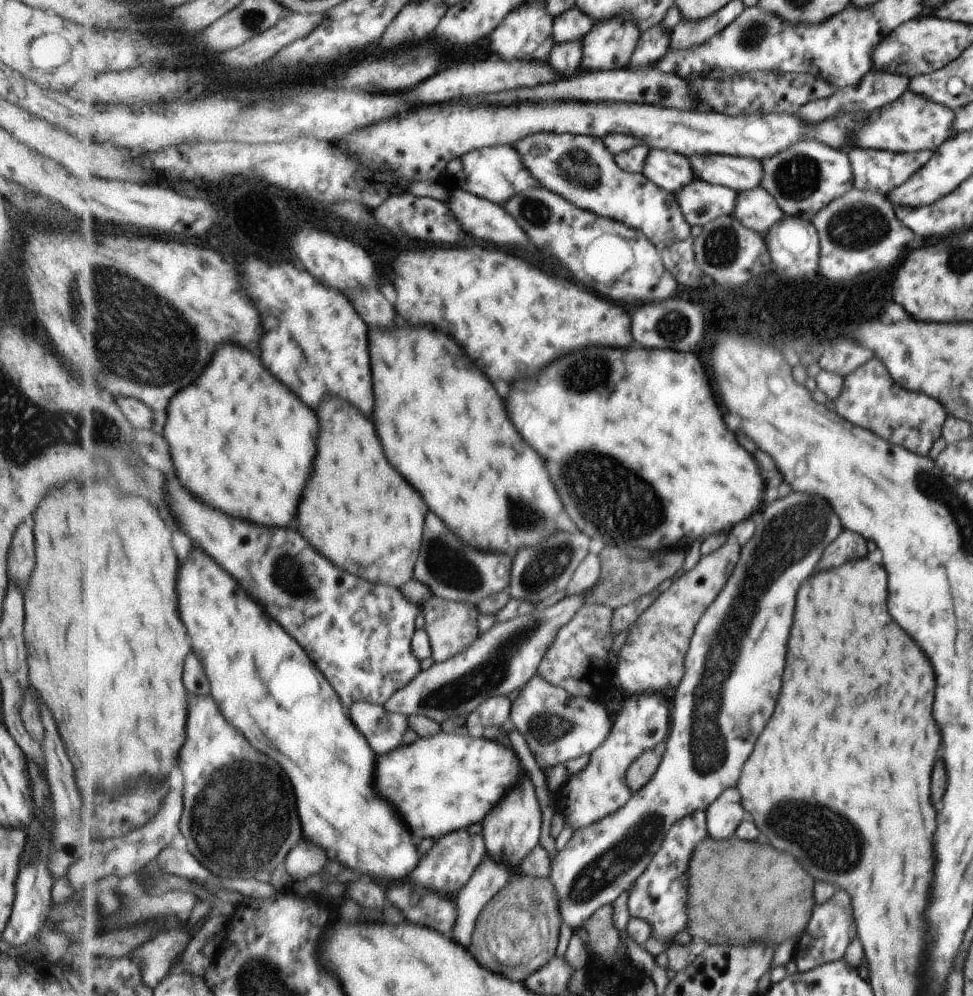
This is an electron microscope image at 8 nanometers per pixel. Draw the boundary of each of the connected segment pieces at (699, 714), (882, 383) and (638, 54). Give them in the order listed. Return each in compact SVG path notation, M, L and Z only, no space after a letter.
M789 494L783 500L775 500L753 518L755 530L742 546L729 580L697 623L686 656L685 676L671 695L672 725L657 772L617 813L594 822L586 829L573 832L553 860L551 878L560 896L562 920L571 930L584 927L599 909L612 905L623 893L629 893L634 882L647 870L663 846L666 834L676 822L690 814L709 809L727 789L738 786L751 748L767 724L773 712L775 696L779 692L795 592L799 584L813 572L823 548L841 530L837 516L821 500L823 498L809 494Z
M871 357L865 364L850 372L842 381L841 392L836 396L833 410L855 422L855 426L863 426L879 438L887 442L895 442L899 446L907 446L907 450L921 456L927 455L931 444L941 434L941 424L944 424L945 412L943 406L927 398L925 394L901 390L885 372L884 364L878 358Z
M663 24L653 26L649 32L643 32L637 50L631 60L631 70L645 70L661 60L671 44L671 30L665 30Z

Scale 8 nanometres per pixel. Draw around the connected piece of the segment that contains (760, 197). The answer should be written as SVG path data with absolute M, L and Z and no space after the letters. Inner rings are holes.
M757 185L754 189L743 191L738 198L734 215L748 228L757 231L762 238L784 214L779 210L775 199Z

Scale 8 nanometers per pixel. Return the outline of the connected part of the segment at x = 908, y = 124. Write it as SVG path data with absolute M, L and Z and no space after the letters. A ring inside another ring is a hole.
M905 90L899 98L884 104L879 108L874 108L871 114L865 113L867 116L871 116L871 120L865 120L863 128L859 128L857 133L853 133L850 136L850 140L854 143L855 147L861 147L862 149L875 149L878 151L891 151L894 153L912 153L918 150L930 150L933 152L946 141L947 138L953 137L955 133L953 120L954 111L942 104L933 102L930 98L924 96L917 96L909 90Z

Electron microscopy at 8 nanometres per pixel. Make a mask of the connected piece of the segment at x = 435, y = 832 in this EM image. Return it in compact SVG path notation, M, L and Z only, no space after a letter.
M455 730L418 737L417 746L413 742L409 746L401 746L401 750L397 748L391 754L379 756L375 786L379 794L383 794L383 798L399 806L399 814L403 814L405 822L411 826L411 832L417 838L441 838L453 830L469 828L473 822L483 820L489 810L507 794L507 790L510 793L510 790L520 783L519 778L526 776L526 771L521 767L521 762L511 747L465 730Z

